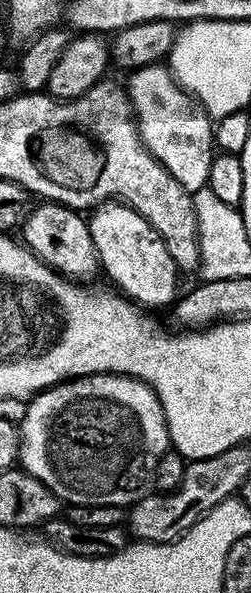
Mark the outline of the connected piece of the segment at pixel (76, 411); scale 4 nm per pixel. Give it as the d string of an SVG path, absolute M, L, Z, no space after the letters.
M87 374L84 376L74 376L64 382L57 383L56 386L48 387L39 394L32 395L29 407L25 410L25 419L19 422L19 437L21 448L19 451L20 469L26 470L35 480L43 480L51 492L61 499L62 503L70 507L75 506L120 506L122 508L132 507L150 493L153 483L153 473L156 465L159 464L160 457L166 450L170 449L169 429L165 423L165 413L161 407L161 401L157 399L157 394L145 382L140 382L138 378L131 378L123 374Z

